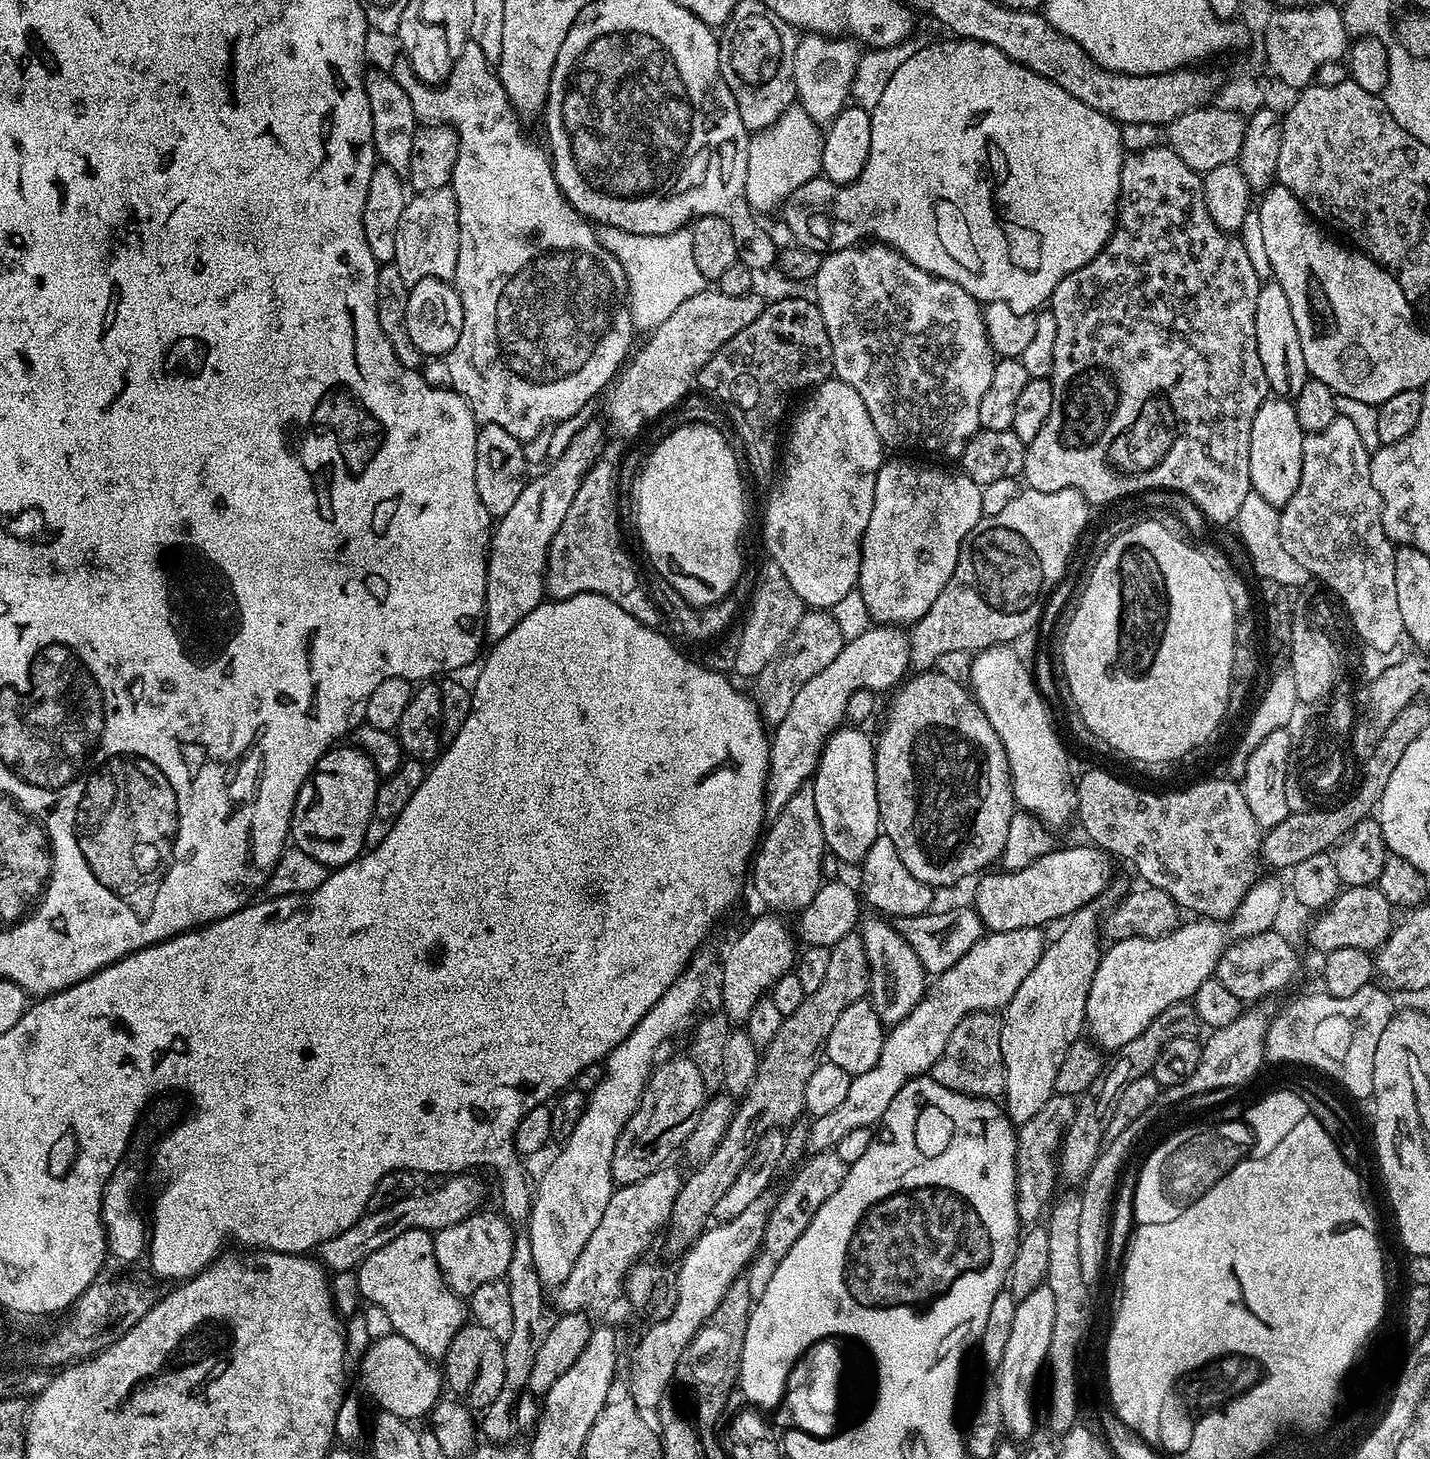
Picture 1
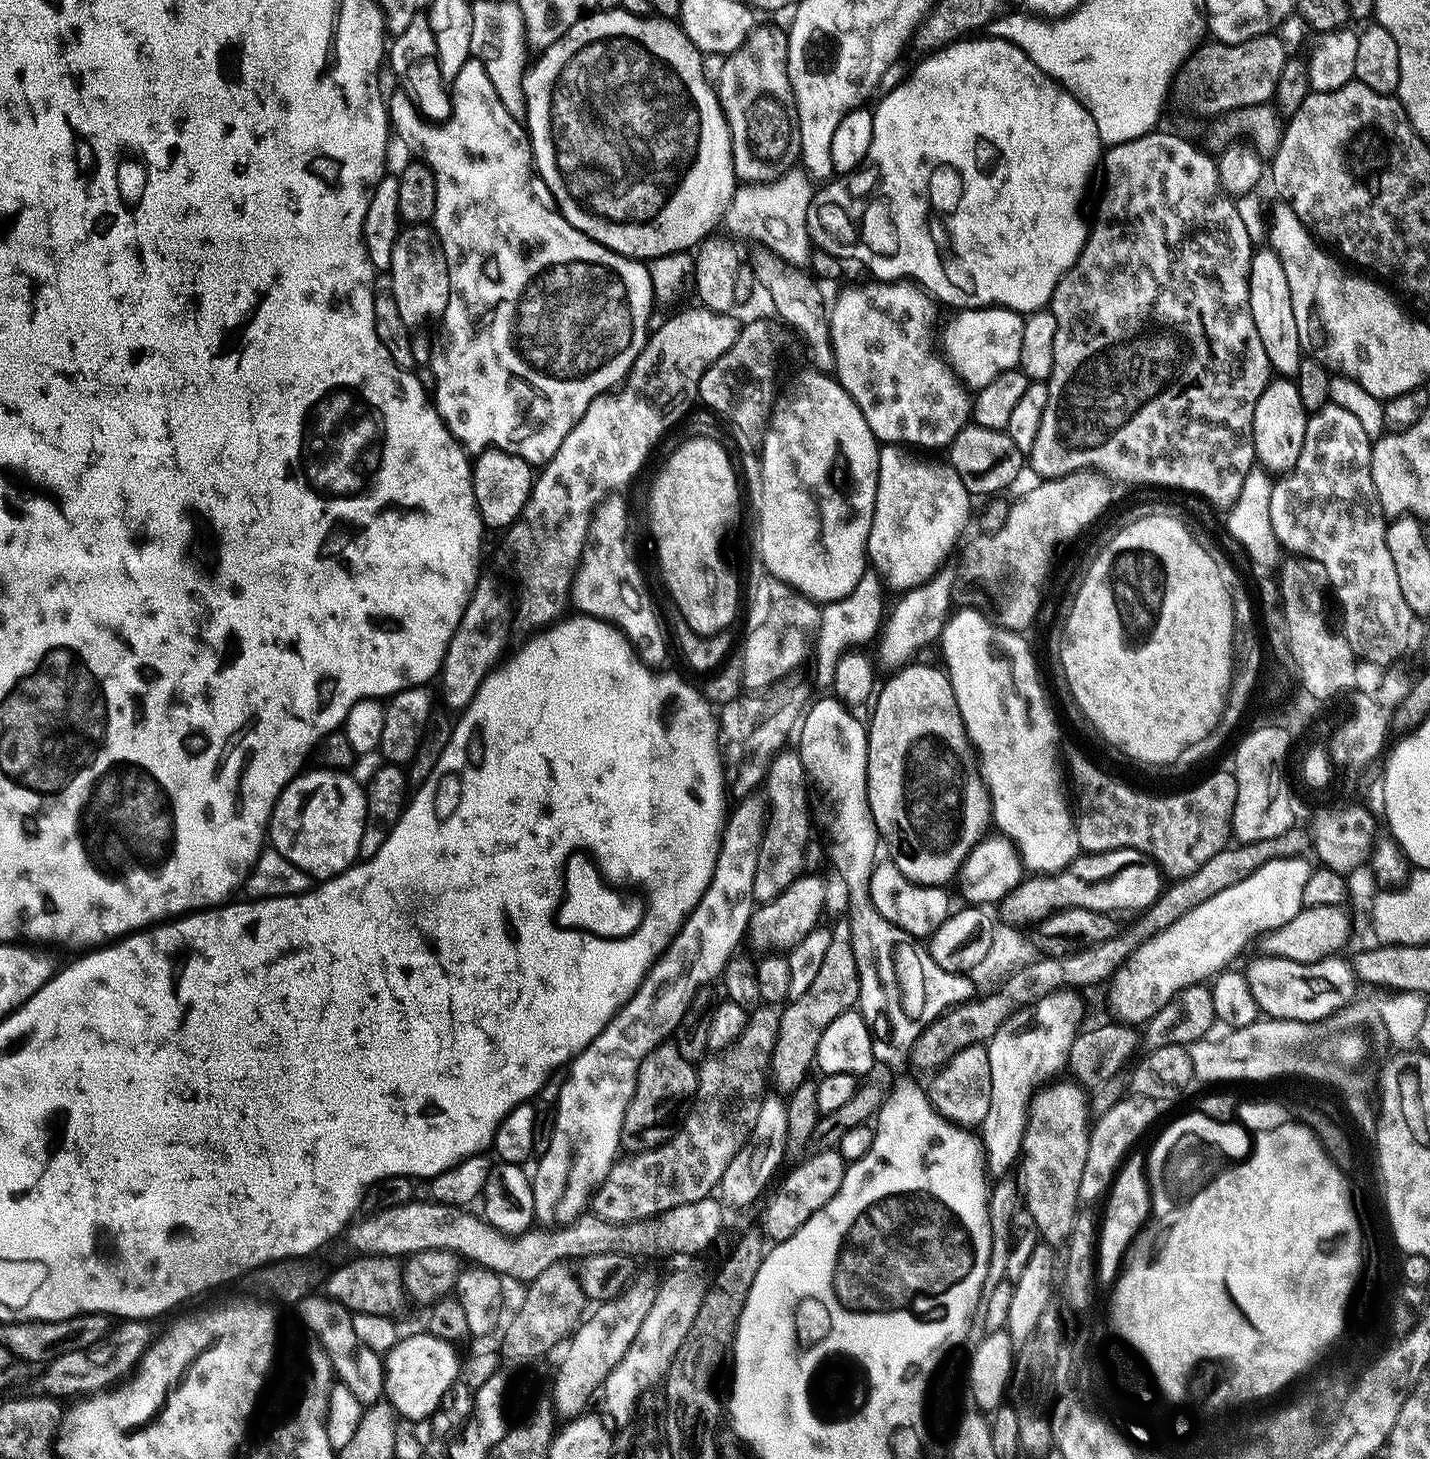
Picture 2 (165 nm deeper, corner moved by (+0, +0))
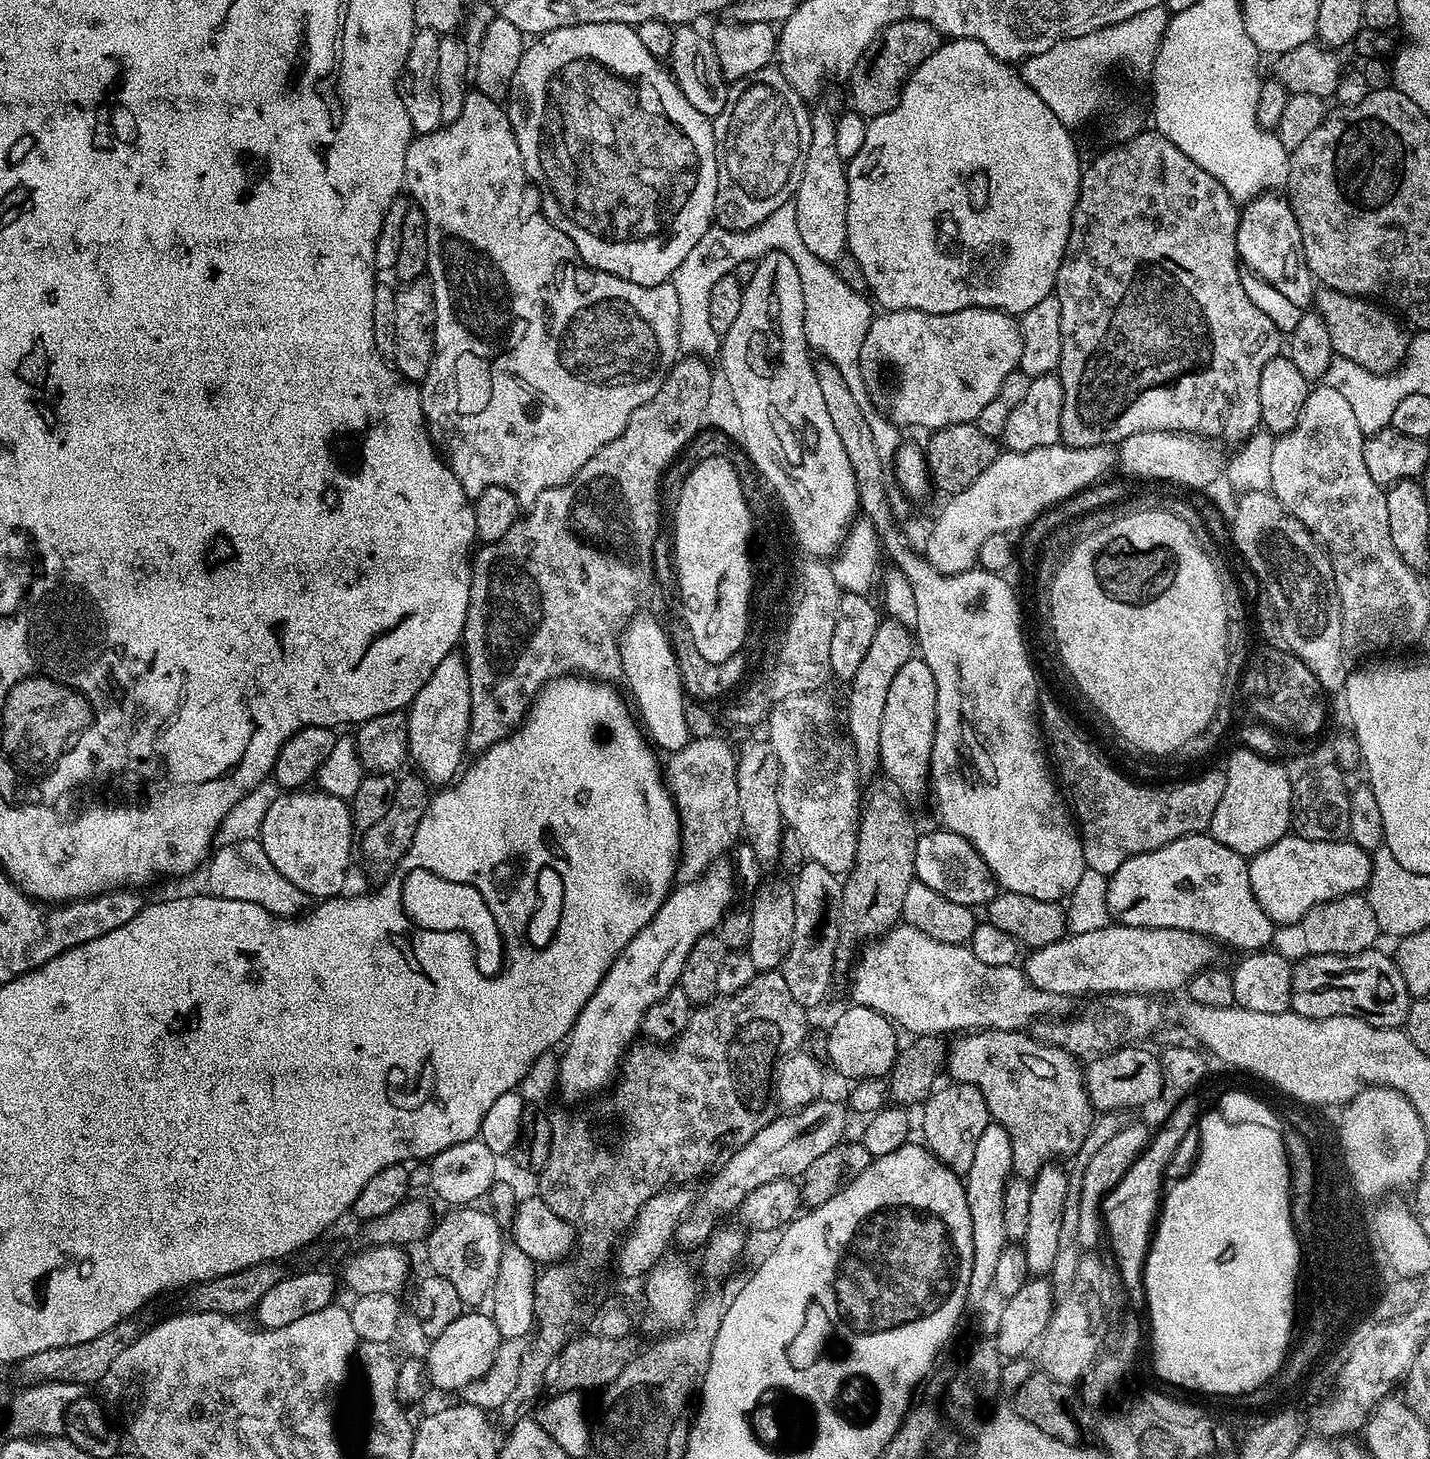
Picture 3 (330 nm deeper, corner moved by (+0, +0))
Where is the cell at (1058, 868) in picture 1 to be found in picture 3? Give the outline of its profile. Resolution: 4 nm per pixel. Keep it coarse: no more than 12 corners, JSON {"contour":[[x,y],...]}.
{"contour":[[1211,834],[1107,877],[1122,925],[1197,932],[1251,954],[1277,925],[1248,860]]}

